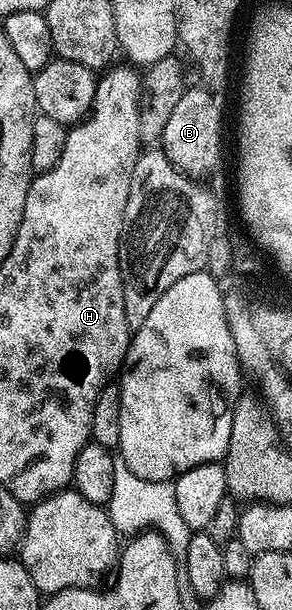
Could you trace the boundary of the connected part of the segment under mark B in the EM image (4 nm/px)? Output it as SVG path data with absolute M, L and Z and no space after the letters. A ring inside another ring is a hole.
M189 88L173 108L161 139L161 149L180 173L192 180L203 180L219 166L223 158L223 114L215 103L216 95L206 88Z

